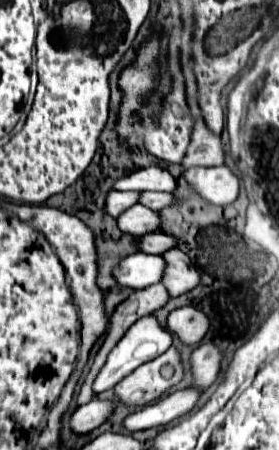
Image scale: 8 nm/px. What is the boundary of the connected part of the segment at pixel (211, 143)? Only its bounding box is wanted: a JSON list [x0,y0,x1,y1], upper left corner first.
[183,91,223,169]

